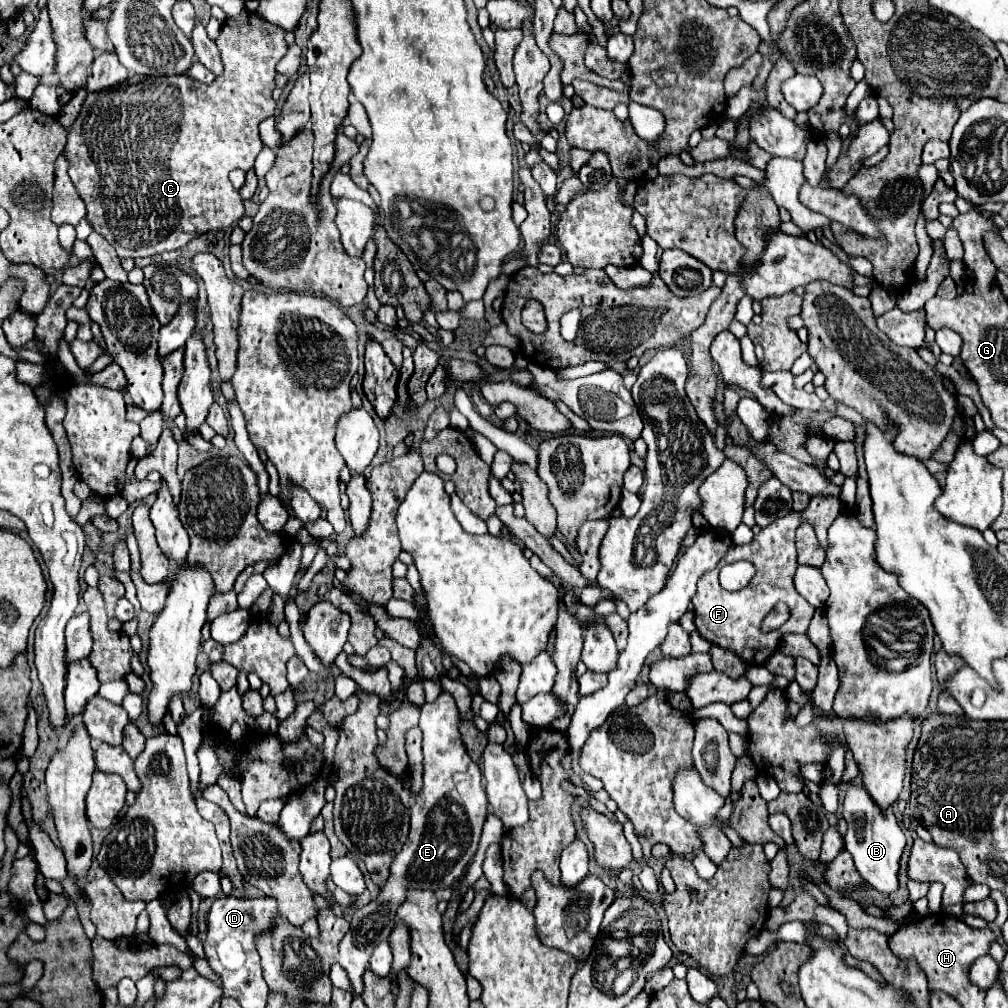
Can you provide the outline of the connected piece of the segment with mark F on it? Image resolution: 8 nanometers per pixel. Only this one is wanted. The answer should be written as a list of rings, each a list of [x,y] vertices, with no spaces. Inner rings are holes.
[[[779,518],[771,522],[769,526],[765,526],[759,534],[755,534],[751,544],[731,548],[731,562],[749,560],[757,568],[757,574],[749,582],[749,586],[745,586],[743,590],[727,592],[721,588],[719,570],[725,566],[727,562],[725,558],[717,564],[717,568],[707,572],[707,576],[701,576],[697,584],[697,594],[693,596],[697,632],[703,638],[707,638],[711,644],[731,650],[749,666],[763,666],[769,660],[769,656],[773,656],[773,652],[779,648],[783,634],[789,634],[789,632],[807,634],[809,622],[813,618],[815,608],[811,608],[811,604],[805,604],[805,598],[793,586],[793,576],[799,566],[797,550],[795,550],[795,530],[797,528],[791,528],[791,524],[783,524],[783,518]],[[777,602],[785,602],[789,606],[791,618],[779,630],[763,634],[759,630],[761,620]]]

